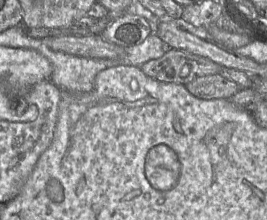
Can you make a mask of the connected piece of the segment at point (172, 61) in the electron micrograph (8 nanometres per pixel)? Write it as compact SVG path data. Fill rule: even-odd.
M169 49L162 57L149 60L140 67L145 75L153 79L162 82L182 84L184 86L196 78L218 74L221 68L227 68L222 67L208 58L178 49Z

